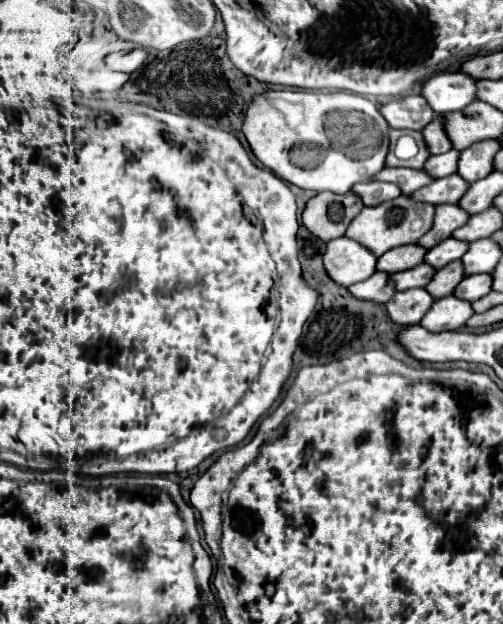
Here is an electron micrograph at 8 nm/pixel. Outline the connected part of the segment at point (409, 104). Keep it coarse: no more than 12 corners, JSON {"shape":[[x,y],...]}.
{"shape":[[421,95],[381,105],[391,129],[421,131],[435,119]]}

